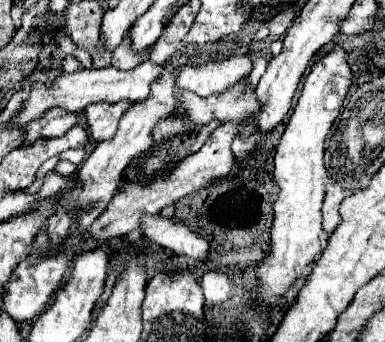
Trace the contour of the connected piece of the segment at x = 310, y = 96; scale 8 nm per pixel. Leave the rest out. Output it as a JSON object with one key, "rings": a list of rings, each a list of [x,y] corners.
{"rings":[[[335,48],[325,54],[311,68],[305,78],[299,102],[289,118],[289,124],[279,140],[275,154],[275,180],[281,194],[275,202],[275,220],[271,228],[271,254],[257,268],[255,292],[261,294],[265,304],[281,304],[285,292],[295,284],[295,280],[305,272],[305,268],[321,254],[319,234],[321,226],[321,204],[325,196],[325,186],[329,182],[323,152],[325,138],[343,106],[345,94],[351,86],[351,68],[345,62],[345,50]]]}

